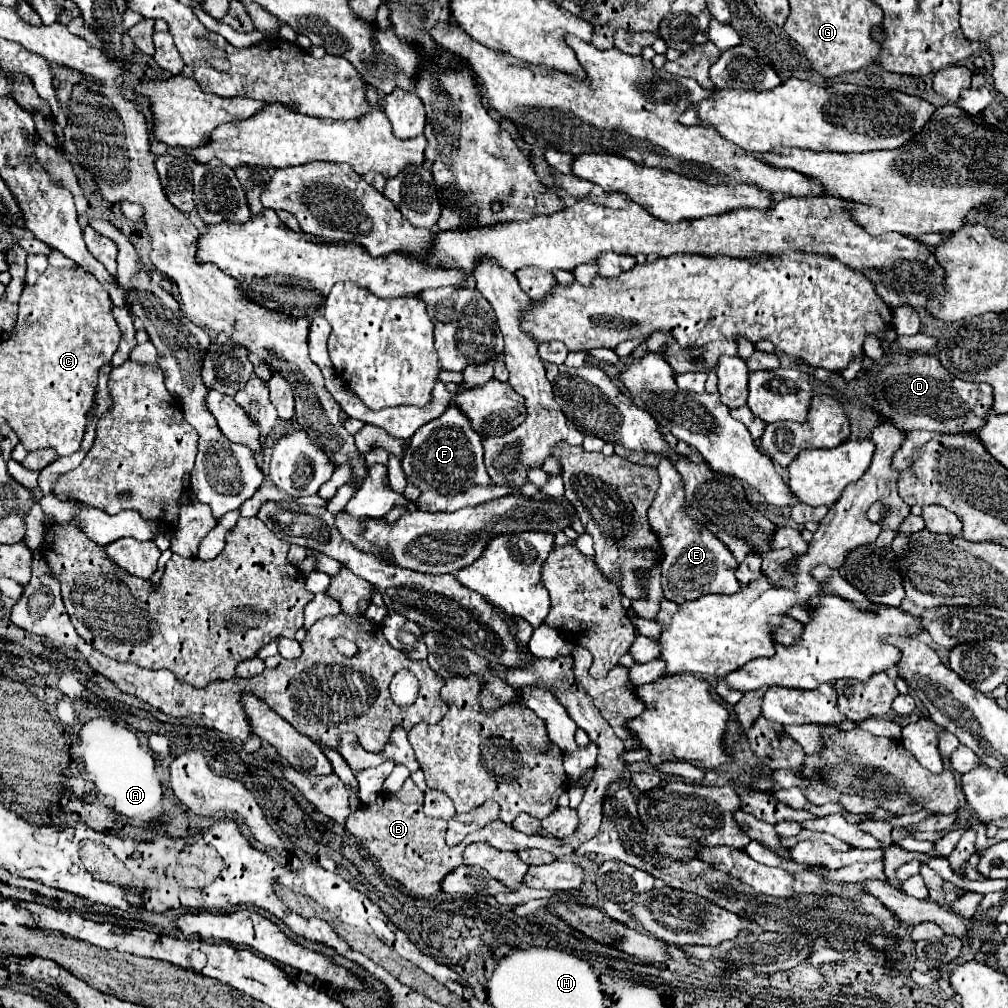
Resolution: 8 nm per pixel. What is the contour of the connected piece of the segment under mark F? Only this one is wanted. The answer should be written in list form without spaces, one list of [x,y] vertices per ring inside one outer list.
[[[448,407],[438,419],[422,425],[412,435],[402,469],[406,473],[406,479],[420,491],[436,489],[442,495],[454,495],[474,485],[490,485],[482,455],[482,437],[470,429],[470,423],[466,423],[466,415],[462,415],[458,407]]]

